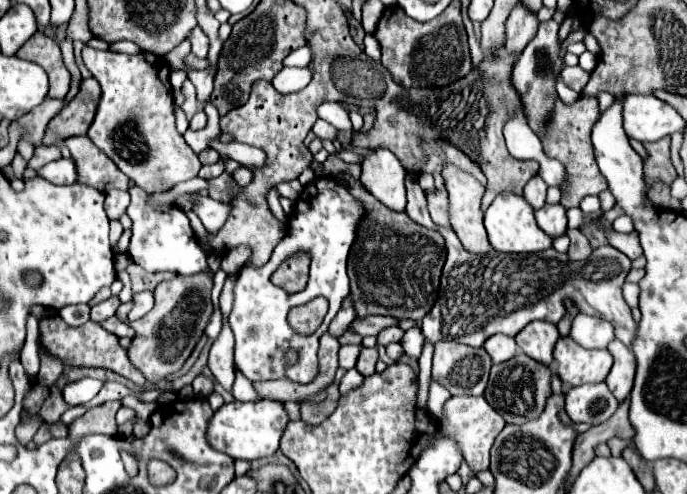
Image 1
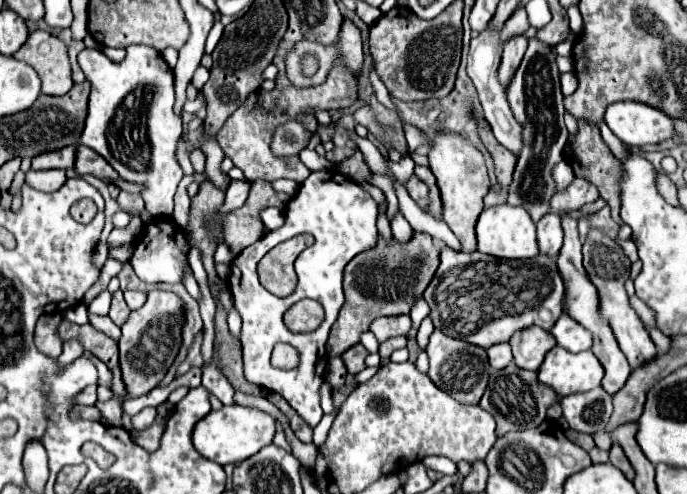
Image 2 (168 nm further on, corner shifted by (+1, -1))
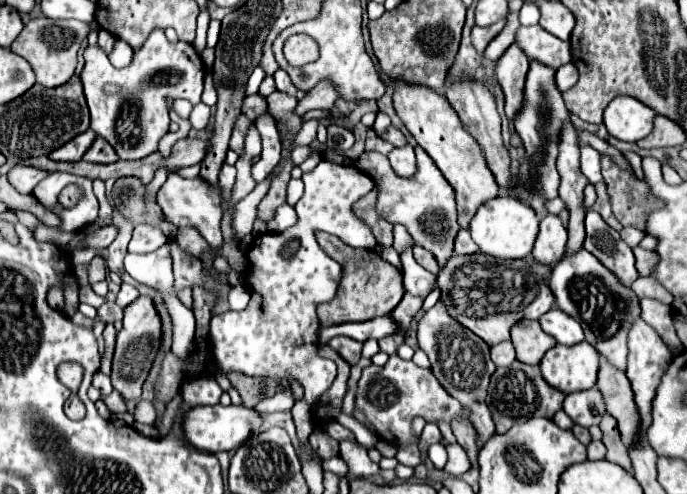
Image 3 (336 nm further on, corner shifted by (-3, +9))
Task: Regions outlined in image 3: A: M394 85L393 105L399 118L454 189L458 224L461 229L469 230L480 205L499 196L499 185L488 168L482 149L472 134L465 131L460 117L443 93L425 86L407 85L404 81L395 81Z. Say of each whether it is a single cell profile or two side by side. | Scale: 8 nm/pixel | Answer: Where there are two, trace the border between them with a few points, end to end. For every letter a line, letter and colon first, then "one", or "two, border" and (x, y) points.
A: one

